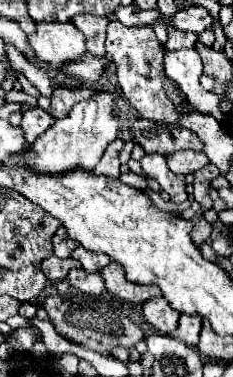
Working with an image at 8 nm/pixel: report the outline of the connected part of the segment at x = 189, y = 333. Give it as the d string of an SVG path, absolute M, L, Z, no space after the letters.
M180 315L180 323L170 333L170 337L180 339L180 341L184 341L190 347L196 347L200 329L202 329L202 317L200 315Z

